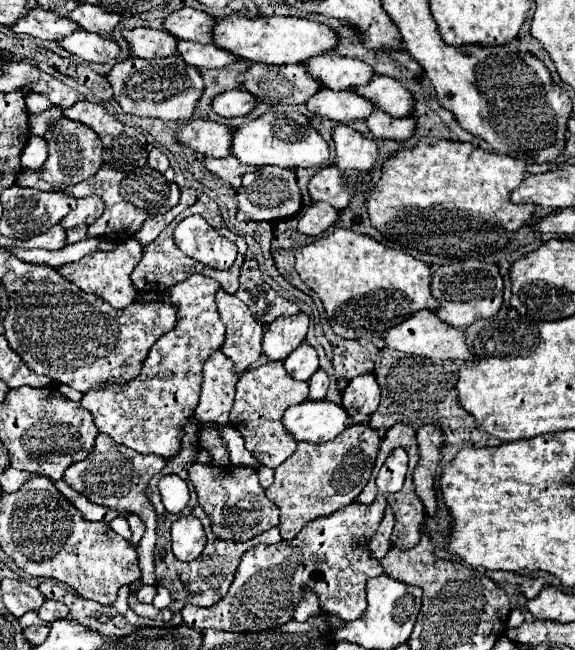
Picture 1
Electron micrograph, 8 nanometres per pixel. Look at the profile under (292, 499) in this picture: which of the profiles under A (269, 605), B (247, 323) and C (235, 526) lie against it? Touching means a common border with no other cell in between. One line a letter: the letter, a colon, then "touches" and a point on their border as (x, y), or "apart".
A: touches (316, 518)
B: apart
C: touches (274, 505)

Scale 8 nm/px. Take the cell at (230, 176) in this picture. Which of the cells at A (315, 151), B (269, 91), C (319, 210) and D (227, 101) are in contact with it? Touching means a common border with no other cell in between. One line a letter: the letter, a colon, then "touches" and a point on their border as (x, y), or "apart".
A: touches (242, 163)
B: apart
C: apart
D: apart

